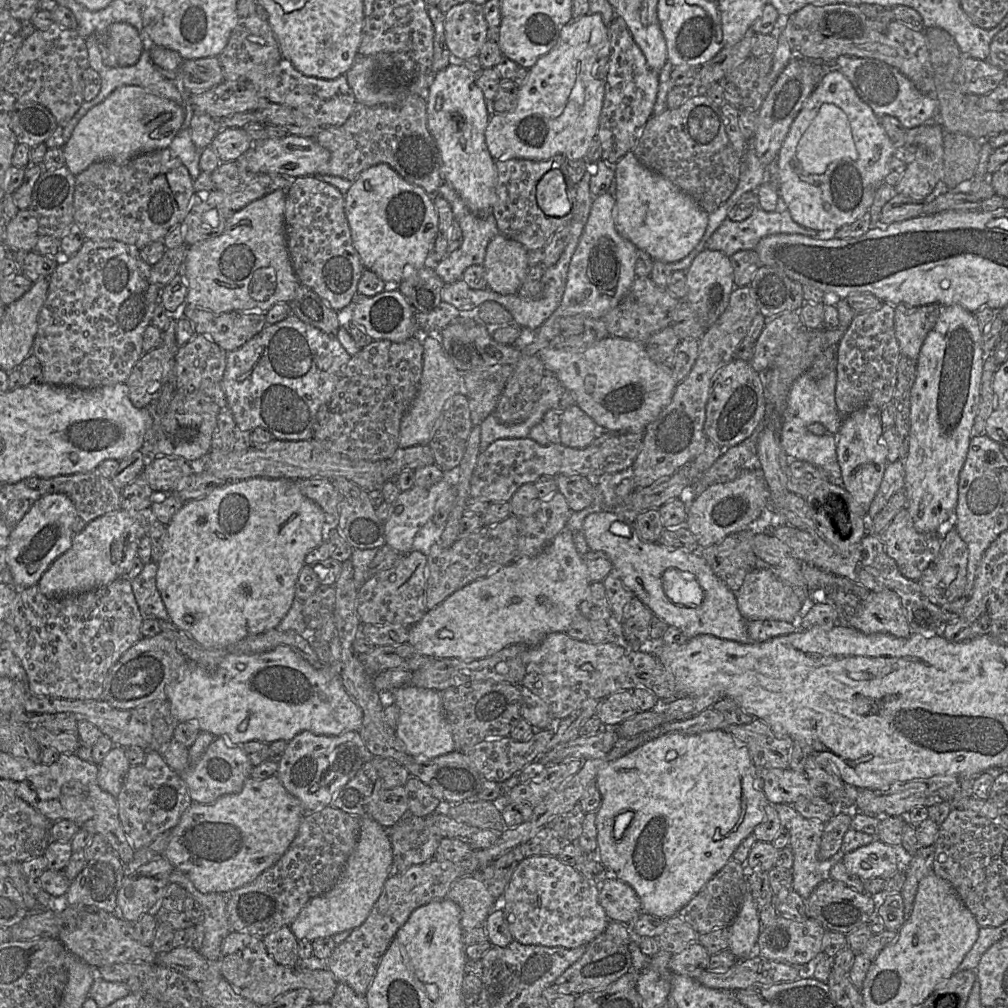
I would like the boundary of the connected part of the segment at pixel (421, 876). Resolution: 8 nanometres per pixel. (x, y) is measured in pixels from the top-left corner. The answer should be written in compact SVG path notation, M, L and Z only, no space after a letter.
M434 859L414 865L401 874L389 876L367 919L353 929L342 943L335 946L332 954L326 959L326 968L339 983L345 983L357 994L365 995L375 977L380 960L411 913L431 901L446 898L451 884L461 877L465 877L465 872L458 865Z

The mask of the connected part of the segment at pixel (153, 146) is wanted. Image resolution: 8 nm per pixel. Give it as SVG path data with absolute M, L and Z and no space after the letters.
M141 86L117 87L102 102L89 109L75 126L70 139L63 146L65 166L76 176L98 161L109 161L118 165L127 164L140 154L168 148L182 128L183 122L184 110L176 102L155 95Z

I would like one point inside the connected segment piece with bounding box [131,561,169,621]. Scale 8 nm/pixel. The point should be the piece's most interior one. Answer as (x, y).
(147, 596)

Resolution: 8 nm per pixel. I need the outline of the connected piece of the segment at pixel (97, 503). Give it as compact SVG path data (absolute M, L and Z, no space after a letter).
M98 467L86 473L40 478L37 489L41 497L66 494L85 523L121 509L121 491Z

